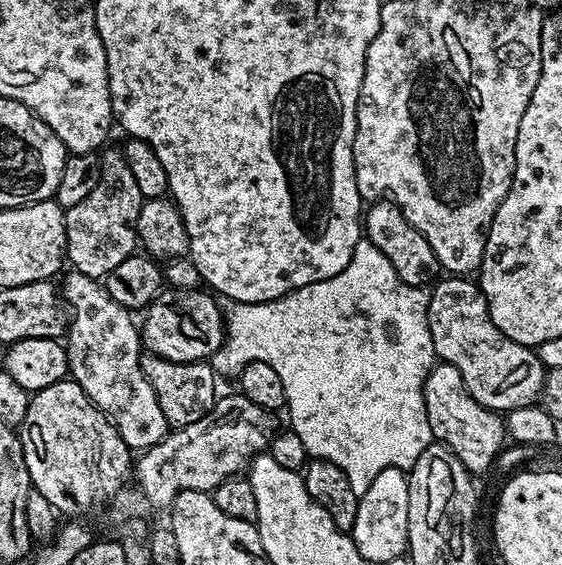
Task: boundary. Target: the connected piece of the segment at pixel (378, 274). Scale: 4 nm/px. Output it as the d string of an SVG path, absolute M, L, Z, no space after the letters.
M361 240L344 271L340 275L332 275L332 279L320 279L316 283L308 283L308 287L300 287L292 291L288 296L282 297L279 301L265 301L264 303L252 303L251 305L239 305L230 303L225 306L224 316L226 318L226 338L224 343L216 350L212 358L215 374L219 378L237 378L238 374L248 367L248 363L268 363L268 367L276 370L276 375L284 383L284 395L286 396L285 412L290 412L289 428L293 429L296 435L300 435L307 454L311 458L336 463L344 475L348 475L348 484L352 486L352 491L356 491L358 497L368 491L368 486L372 484L372 479L380 475L380 471L388 468L396 468L409 471L424 455L424 451L434 441L432 427L428 427L428 411L424 411L424 383L428 379L430 370L436 364L436 354L432 343L432 331L428 323L426 308L430 302L430 294L421 285L409 285L396 275L396 267L384 259L384 255L376 246L368 240Z

